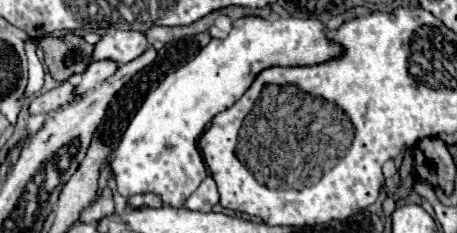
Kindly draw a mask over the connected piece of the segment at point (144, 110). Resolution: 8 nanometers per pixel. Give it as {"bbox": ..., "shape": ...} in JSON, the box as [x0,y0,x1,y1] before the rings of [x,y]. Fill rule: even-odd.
{"bbox":[110,16,342,208],"shape":[[[246,16],[238,18],[230,30],[230,34],[224,40],[210,40],[208,46],[200,50],[196,58],[180,66],[176,72],[168,74],[154,92],[148,94],[144,100],[140,112],[132,118],[130,126],[126,128],[126,134],[122,136],[120,146],[114,150],[114,156],[110,158],[118,192],[122,196],[134,196],[134,194],[156,194],[166,206],[182,208],[188,196],[200,186],[200,182],[208,176],[206,166],[198,148],[198,138],[204,134],[206,124],[218,114],[228,110],[254,82],[254,78],[272,66],[314,66],[328,60],[334,60],[342,54],[342,46],[334,42],[326,26],[318,18],[278,18],[278,20],[266,20],[260,16]]]}

